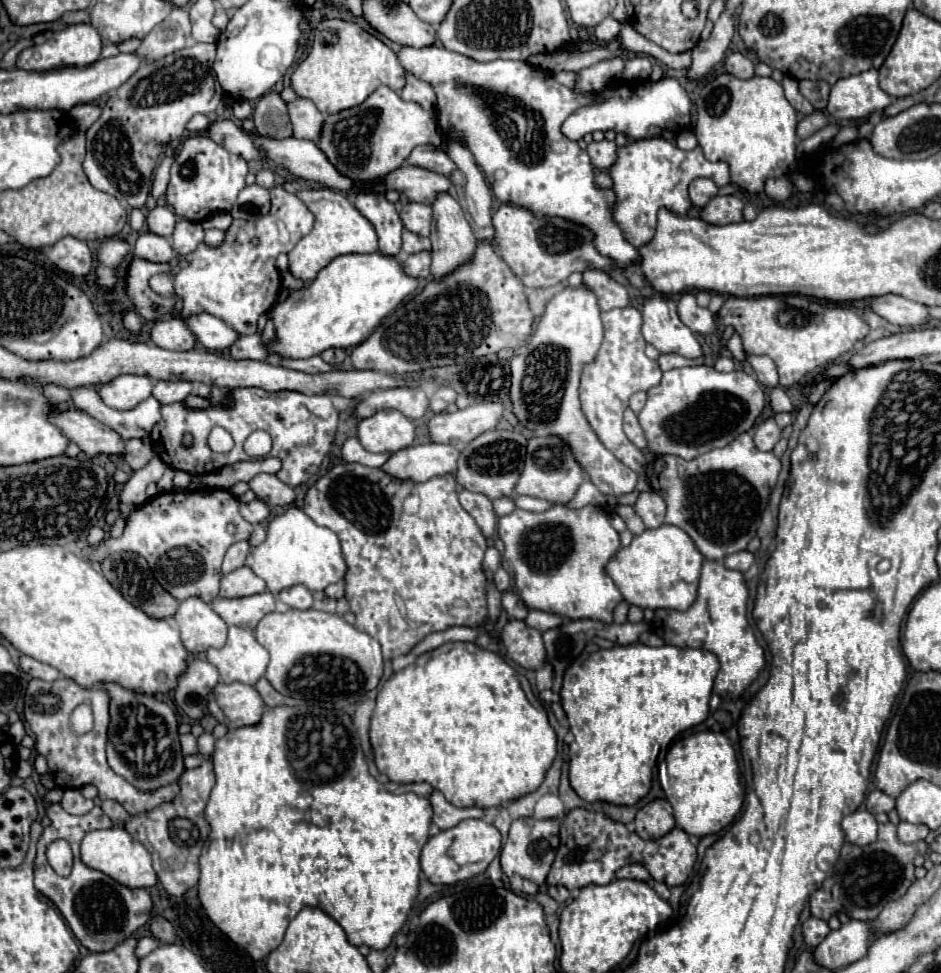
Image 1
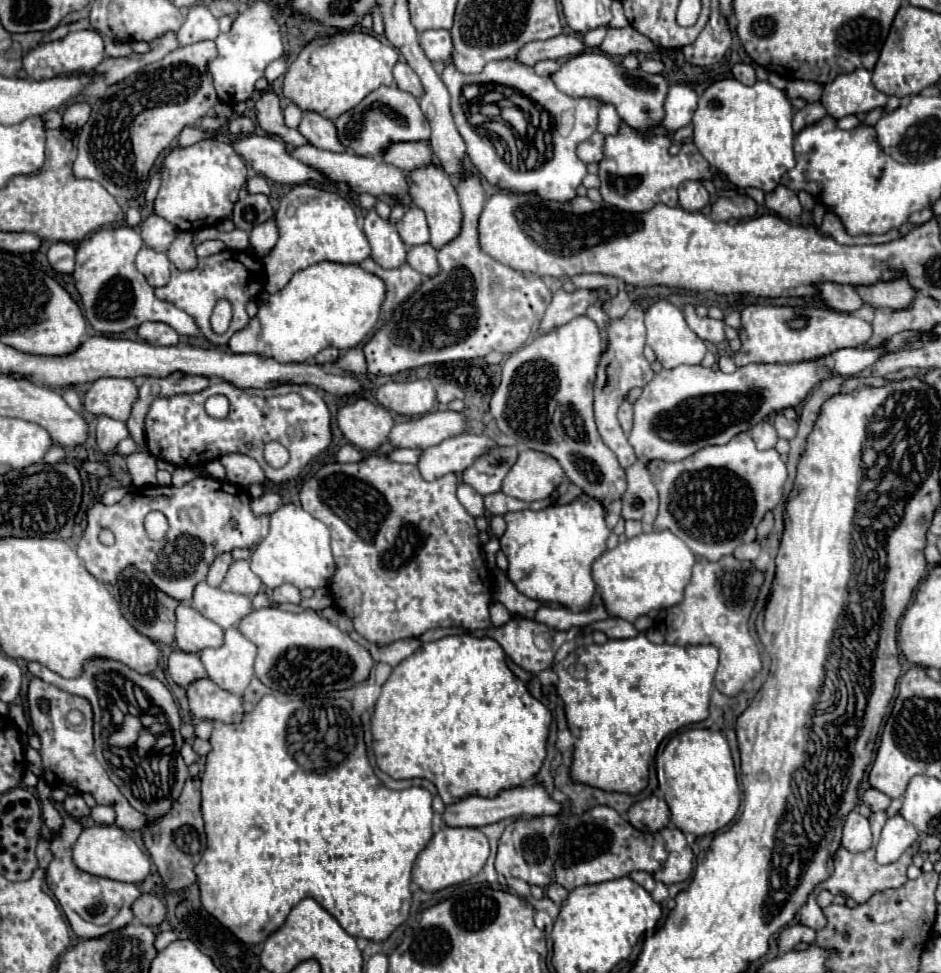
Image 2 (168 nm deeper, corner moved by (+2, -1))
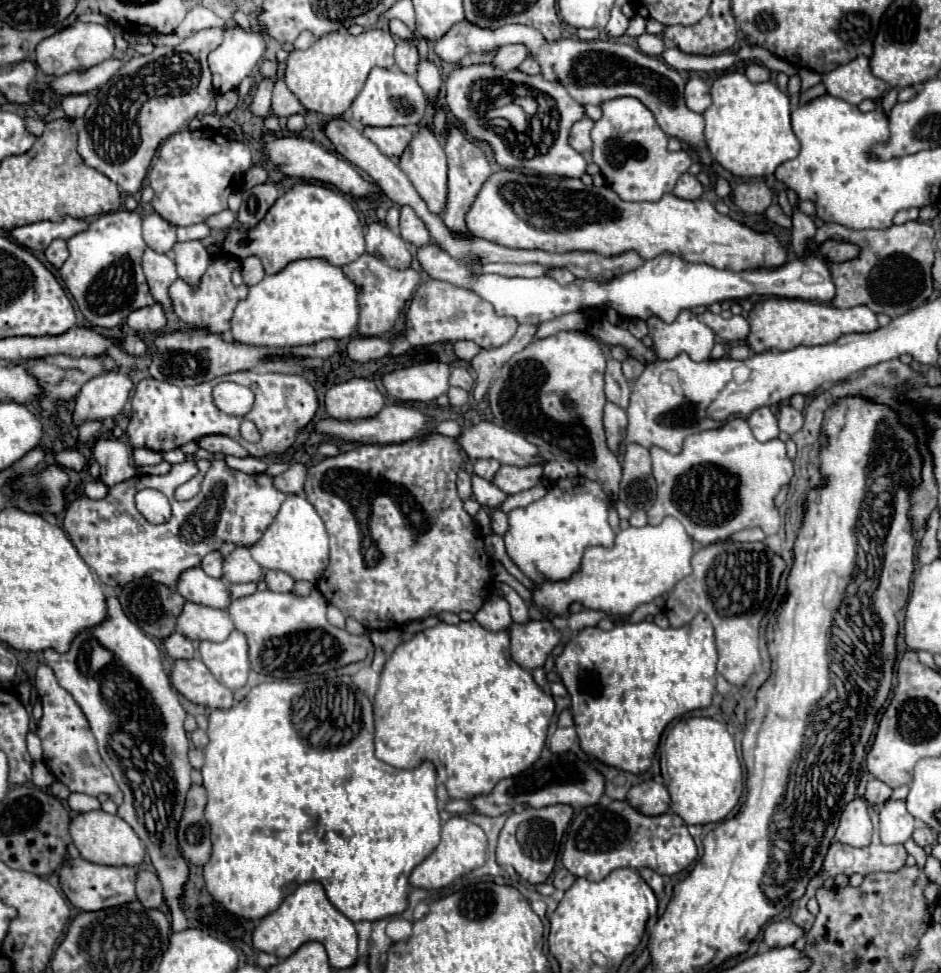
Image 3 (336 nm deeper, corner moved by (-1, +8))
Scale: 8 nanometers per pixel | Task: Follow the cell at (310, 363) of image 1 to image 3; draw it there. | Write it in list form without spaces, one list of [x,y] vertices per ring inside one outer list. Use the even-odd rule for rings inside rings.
[[[356,336],[350,340],[350,358],[356,362],[370,362],[390,354],[392,342],[386,338],[366,338]]]

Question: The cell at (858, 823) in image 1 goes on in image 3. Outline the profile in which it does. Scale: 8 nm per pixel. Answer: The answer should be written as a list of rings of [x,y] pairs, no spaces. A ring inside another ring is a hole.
[[[856,796],[842,810],[834,840],[860,848],[860,846],[868,846],[870,838],[872,838],[872,822],[868,816],[868,804],[866,800]]]

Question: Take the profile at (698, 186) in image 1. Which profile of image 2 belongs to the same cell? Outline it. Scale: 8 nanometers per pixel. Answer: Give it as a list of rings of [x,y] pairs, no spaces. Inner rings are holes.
[[[685,181],[679,187],[679,205],[685,211],[701,211],[709,203],[709,193],[699,181]]]

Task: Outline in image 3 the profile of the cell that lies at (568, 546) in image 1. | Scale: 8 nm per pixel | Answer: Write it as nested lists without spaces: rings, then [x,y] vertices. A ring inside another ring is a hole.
[[[584,476],[556,480],[544,498],[524,508],[516,508],[508,514],[510,530],[504,534],[508,556],[534,584],[542,584],[548,580],[566,580],[568,576],[572,576],[572,572],[580,568],[582,554],[588,546],[612,546],[614,544],[614,532],[608,524],[608,502],[610,500],[604,494],[602,486],[594,480],[588,480]]]

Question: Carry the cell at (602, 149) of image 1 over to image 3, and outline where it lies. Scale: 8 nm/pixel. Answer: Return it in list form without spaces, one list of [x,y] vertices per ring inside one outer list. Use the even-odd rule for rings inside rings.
[[[582,118],[578,120],[572,130],[570,130],[570,146],[576,150],[576,152],[586,152],[592,148],[592,140],[590,140],[590,130],[592,130],[592,124],[594,120],[590,118]]]

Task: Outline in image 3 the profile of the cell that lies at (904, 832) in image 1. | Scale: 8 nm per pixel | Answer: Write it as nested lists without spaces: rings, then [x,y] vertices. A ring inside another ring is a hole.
[[[888,800],[880,810],[880,840],[882,844],[902,844],[916,828],[916,820],[906,810],[904,800]]]

